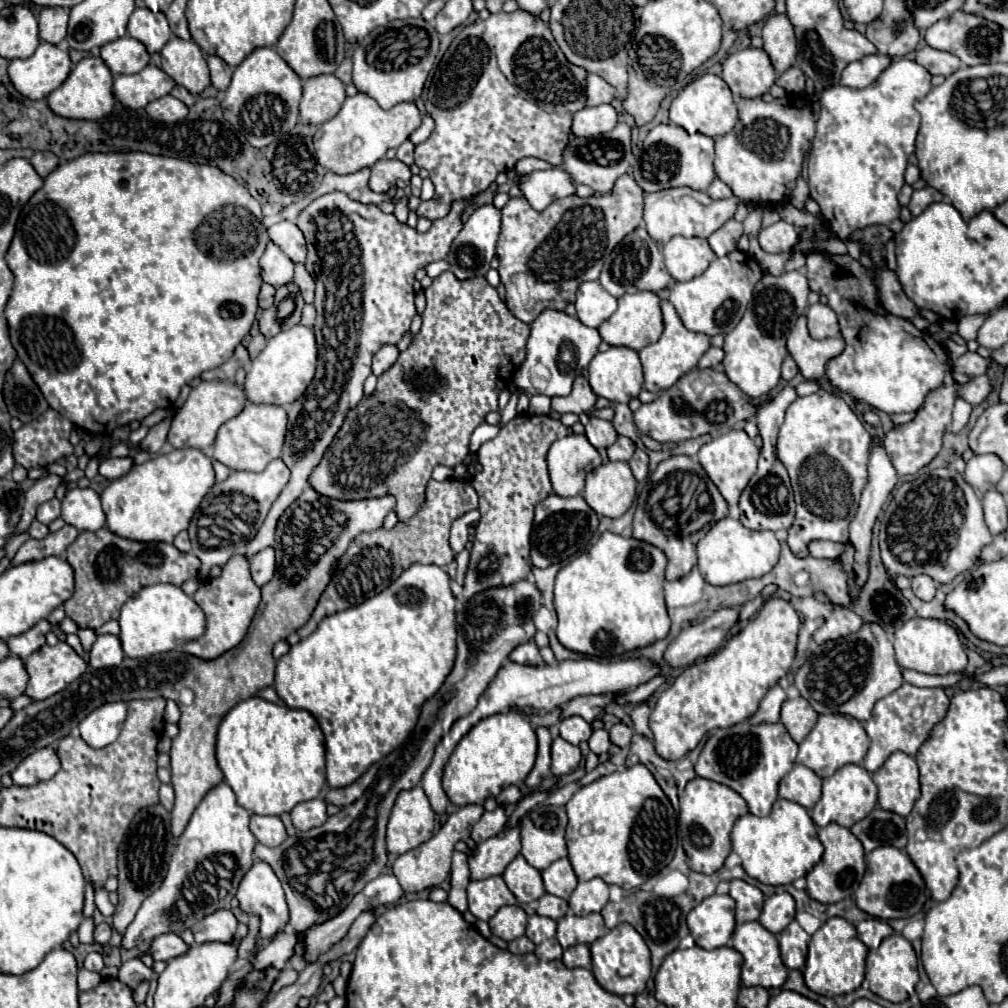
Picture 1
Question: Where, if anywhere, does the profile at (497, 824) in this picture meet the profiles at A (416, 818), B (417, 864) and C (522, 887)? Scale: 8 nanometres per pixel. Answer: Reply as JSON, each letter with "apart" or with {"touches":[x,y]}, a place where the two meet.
{"A":"apart","B":{"touches":[476,823]},"C":"apart"}

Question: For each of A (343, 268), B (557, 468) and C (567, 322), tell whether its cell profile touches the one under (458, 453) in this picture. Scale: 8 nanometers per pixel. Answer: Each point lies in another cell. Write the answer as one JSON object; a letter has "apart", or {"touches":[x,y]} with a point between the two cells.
{"A":{"touches":[333,439]},"B":"apart","C":{"touches":[525,355]}}

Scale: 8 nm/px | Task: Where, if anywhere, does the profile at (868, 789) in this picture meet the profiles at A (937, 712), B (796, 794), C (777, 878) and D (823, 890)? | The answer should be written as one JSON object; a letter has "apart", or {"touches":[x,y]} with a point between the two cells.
{"A":{"touches":[866,769]},"B":{"touches":[820,795]},"C":{"touches":[812,819]},"D":{"touches":[835,823]}}

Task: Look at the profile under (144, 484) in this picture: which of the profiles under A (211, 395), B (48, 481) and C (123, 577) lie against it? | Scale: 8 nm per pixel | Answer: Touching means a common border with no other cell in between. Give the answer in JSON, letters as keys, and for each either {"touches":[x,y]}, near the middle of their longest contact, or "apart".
{"A":{"touches":[186,447]},"B":"apart","C":{"touches":[135,540]}}

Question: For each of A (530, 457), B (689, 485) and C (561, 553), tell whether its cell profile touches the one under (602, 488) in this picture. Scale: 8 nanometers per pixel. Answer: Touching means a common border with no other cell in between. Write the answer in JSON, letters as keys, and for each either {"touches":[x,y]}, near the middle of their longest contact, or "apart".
{"A":"apart","B":{"touches":[636,497]},"C":{"touches":[589,506]}}

